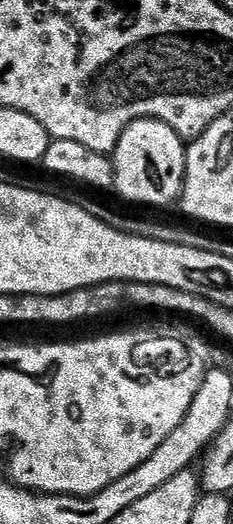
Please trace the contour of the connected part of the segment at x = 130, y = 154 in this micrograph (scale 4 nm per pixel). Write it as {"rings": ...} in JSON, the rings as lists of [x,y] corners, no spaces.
{"rings":[[[138,118],[122,130],[122,138],[118,138],[116,151],[111,153],[110,159],[114,166],[116,182],[114,192],[117,192],[124,200],[133,200],[136,204],[173,204],[180,199],[184,191],[184,175],[186,174],[186,141],[166,122],[154,118]]]}

